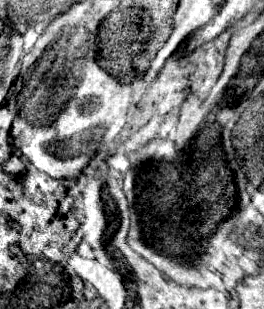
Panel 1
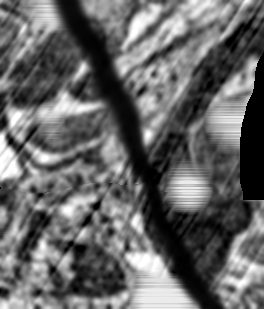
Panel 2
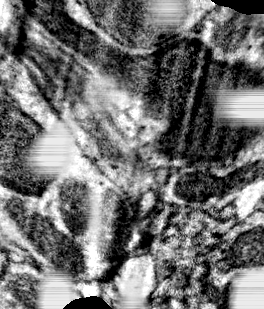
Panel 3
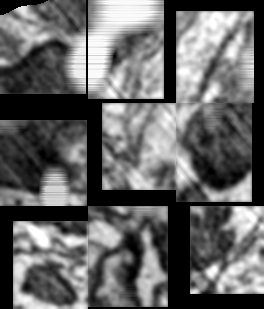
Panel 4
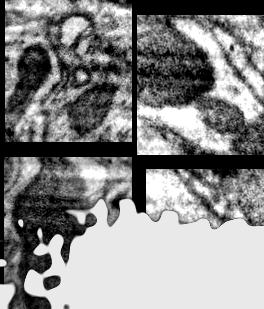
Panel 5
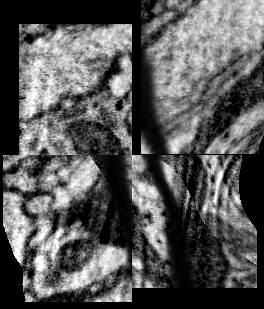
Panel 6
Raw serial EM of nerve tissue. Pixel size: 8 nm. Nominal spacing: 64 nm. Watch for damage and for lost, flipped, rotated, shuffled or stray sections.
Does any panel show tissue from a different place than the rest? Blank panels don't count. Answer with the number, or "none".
none

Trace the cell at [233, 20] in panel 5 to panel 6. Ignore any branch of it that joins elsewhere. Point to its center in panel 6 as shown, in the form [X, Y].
[37, 206]

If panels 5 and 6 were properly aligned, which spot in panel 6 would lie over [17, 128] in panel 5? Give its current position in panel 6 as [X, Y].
[150, 278]

